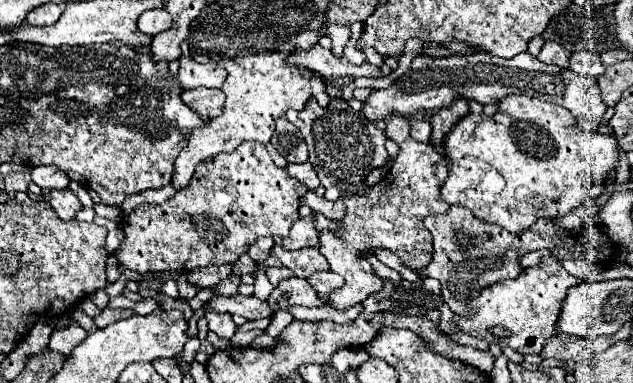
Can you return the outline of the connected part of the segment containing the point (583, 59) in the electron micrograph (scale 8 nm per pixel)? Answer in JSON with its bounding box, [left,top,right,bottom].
[569,51,605,77]

